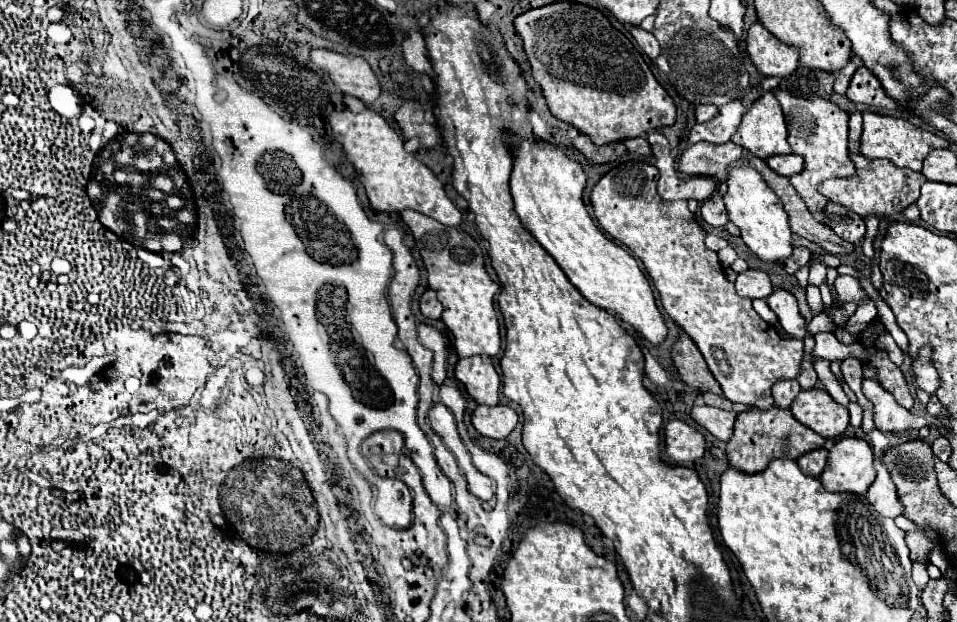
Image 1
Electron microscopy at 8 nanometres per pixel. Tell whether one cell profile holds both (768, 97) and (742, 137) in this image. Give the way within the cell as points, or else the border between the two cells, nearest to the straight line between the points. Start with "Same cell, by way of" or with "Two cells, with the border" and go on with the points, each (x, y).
Same cell, by way of (766, 114), (755, 115)

